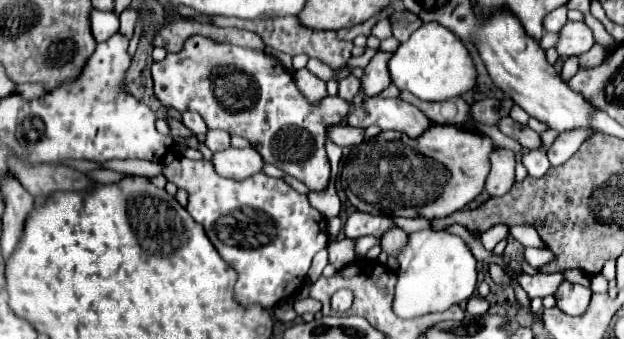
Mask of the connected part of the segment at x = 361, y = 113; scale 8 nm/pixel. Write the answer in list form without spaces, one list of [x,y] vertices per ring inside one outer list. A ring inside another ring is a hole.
[[[370,97],[362,107],[348,113],[346,123],[350,127],[370,127],[378,125],[382,131],[400,131],[408,137],[420,137],[432,121],[414,105],[400,99],[380,99]]]

